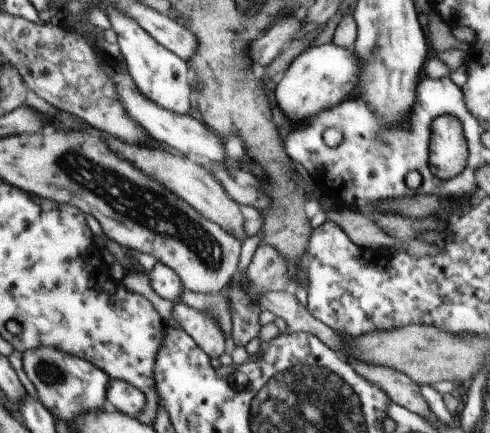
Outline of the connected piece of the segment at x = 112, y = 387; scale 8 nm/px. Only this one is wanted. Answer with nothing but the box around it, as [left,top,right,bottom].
[108,379,148,417]

